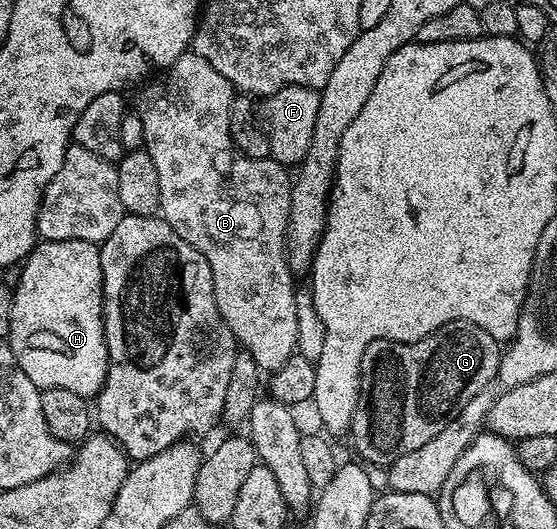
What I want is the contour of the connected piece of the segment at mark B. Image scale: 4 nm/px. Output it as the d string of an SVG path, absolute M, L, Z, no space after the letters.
M193 52L181 54L171 66L166 67L164 72L159 73L150 81L141 87L143 90L138 94L136 113L144 124L144 148L148 152L148 156L152 156L152 164L156 164L156 176L160 176L160 204L158 205L160 217L169 224L172 232L176 232L176 236L180 236L180 240L188 240L188 244L192 244L192 248L199 250L208 260L208 268L212 268L212 284L214 285L218 317L224 319L228 324L228 328L234 333L234 341L252 355L259 370L273 372L284 368L286 361L294 355L298 348L296 308L300 301L299 295L294 295L296 278L290 273L290 265L286 259L286 226L290 207L291 175L288 173L287 167L274 158L249 158L235 148L230 135L230 106L236 101L236 91L231 82L224 80L224 76L220 76L220 72L216 72L216 68L212 68L212 64L208 64L208 60L204 60Z

